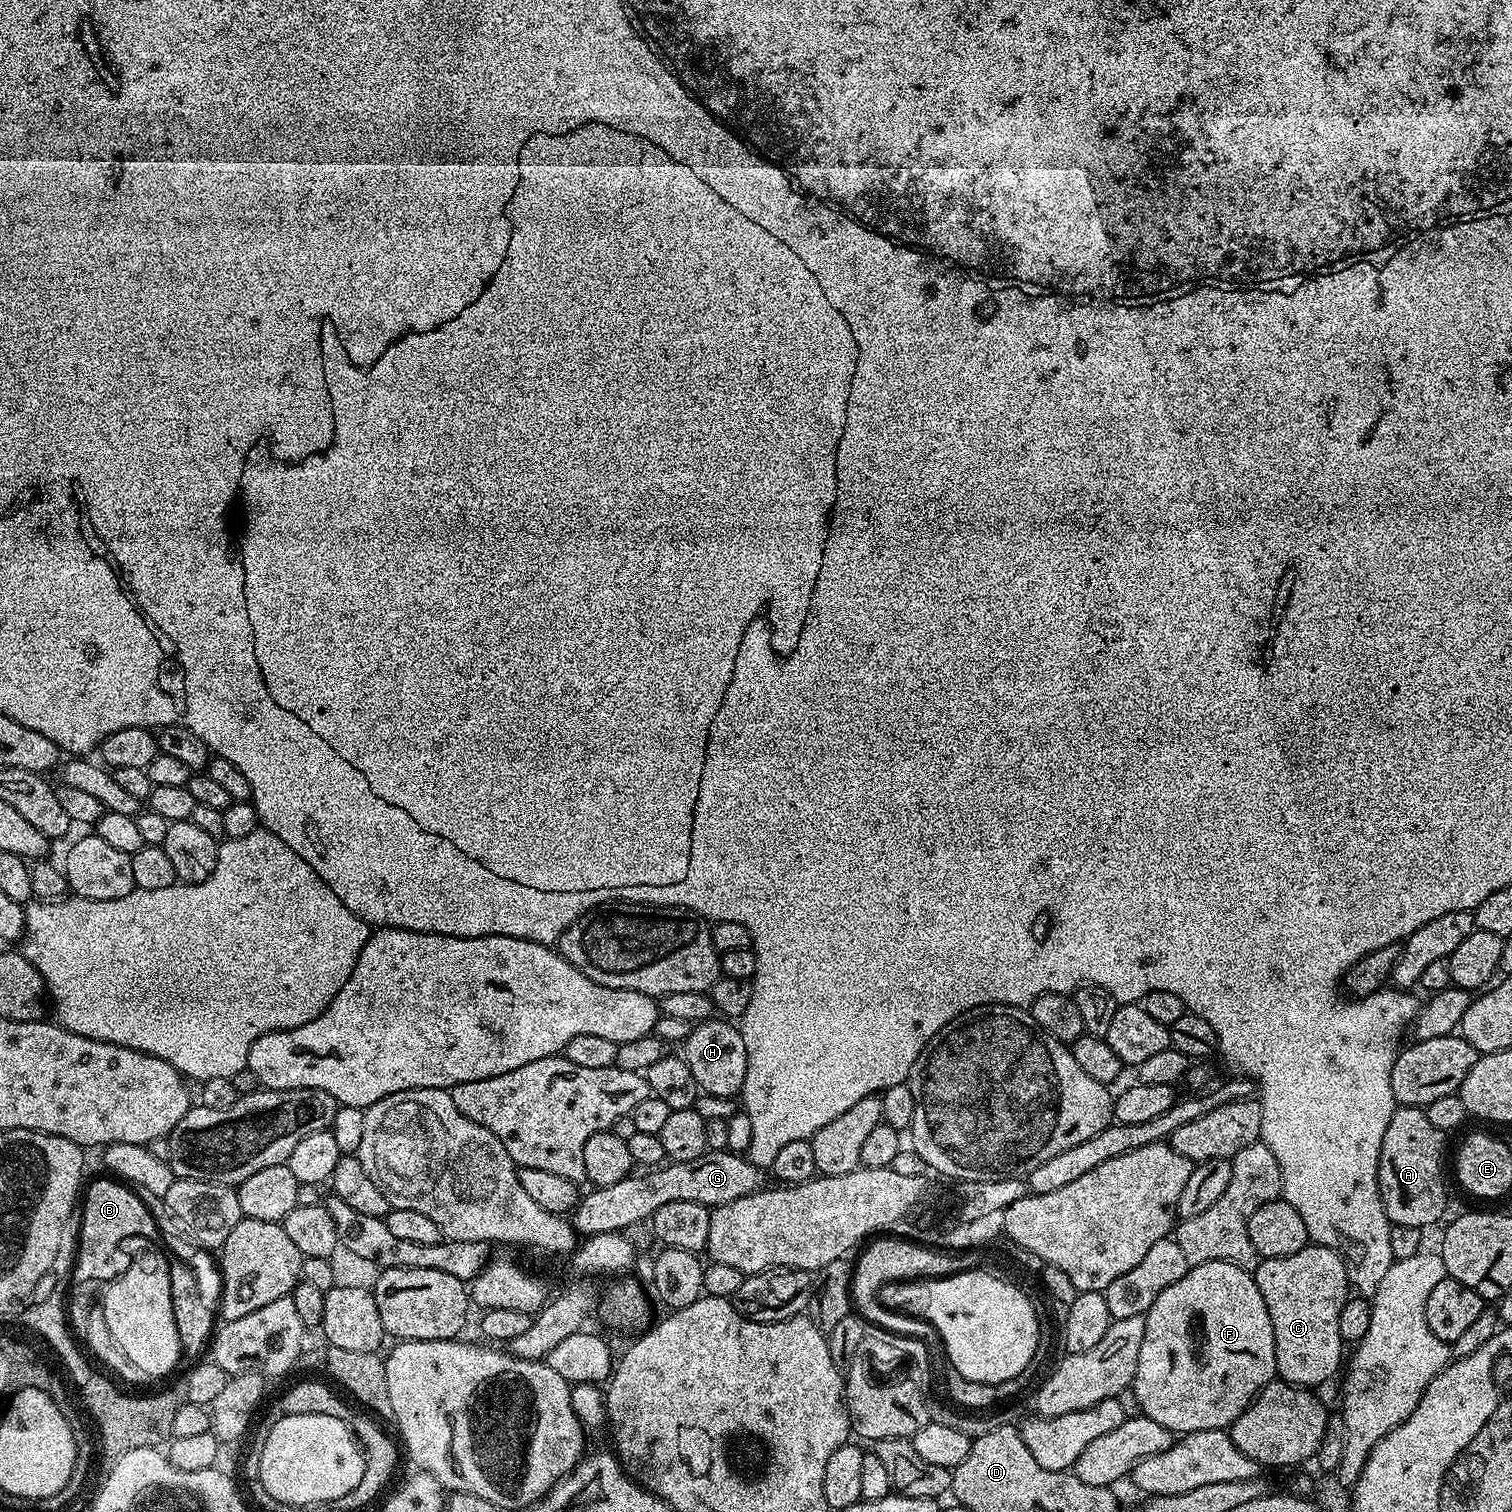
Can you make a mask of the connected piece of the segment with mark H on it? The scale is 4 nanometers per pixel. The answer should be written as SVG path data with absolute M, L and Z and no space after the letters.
M713 1018L695 1025L691 1034L684 1039L682 1055L686 1066L690 1066L690 1074L694 1074L694 1082L701 1093L733 1098L741 1095L748 1059L746 1042L742 1042L742 1034L735 1023L724 1018Z

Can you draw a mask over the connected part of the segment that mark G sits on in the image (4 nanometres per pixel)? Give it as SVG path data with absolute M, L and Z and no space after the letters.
M730 1151L703 1152L698 1158L690 1162L668 1162L658 1168L641 1171L622 1178L622 1182L614 1182L614 1186L605 1188L593 1187L592 1192L585 1191L580 1198L580 1205L571 1213L572 1225L581 1233L586 1232L589 1237L598 1234L610 1234L611 1232L623 1233L624 1228L632 1228L635 1224L651 1221L654 1210L666 1206L666 1202L698 1202L708 1205L709 1209L718 1207L719 1204L734 1202L738 1198L746 1198L746 1194L754 1194L765 1187L765 1173L759 1166L752 1163L747 1155Z

